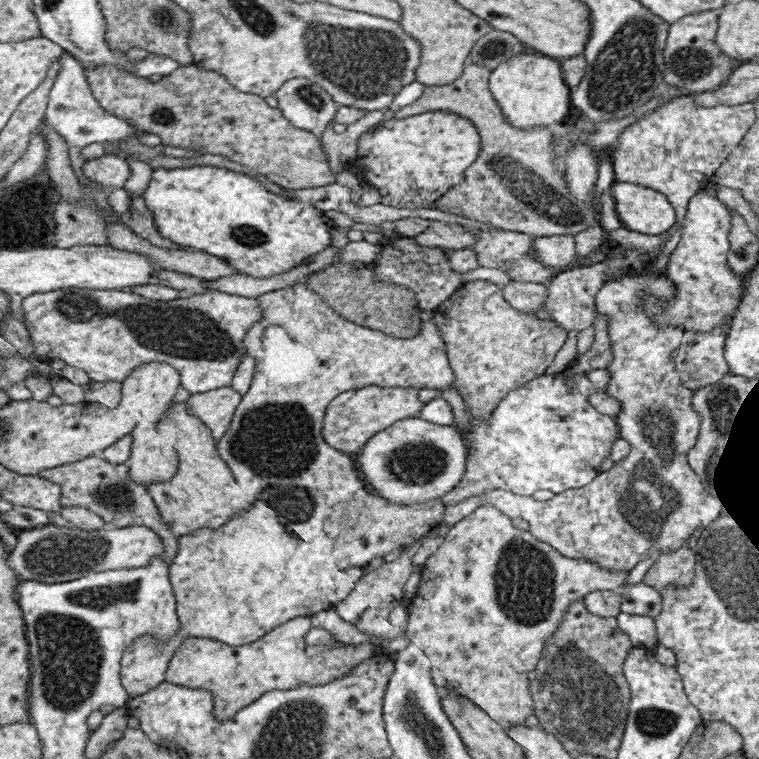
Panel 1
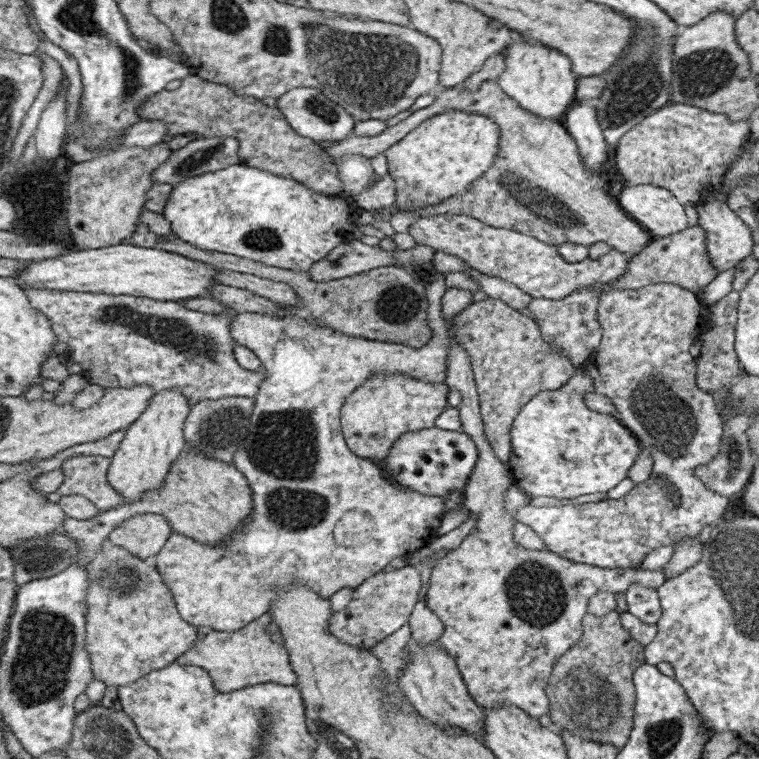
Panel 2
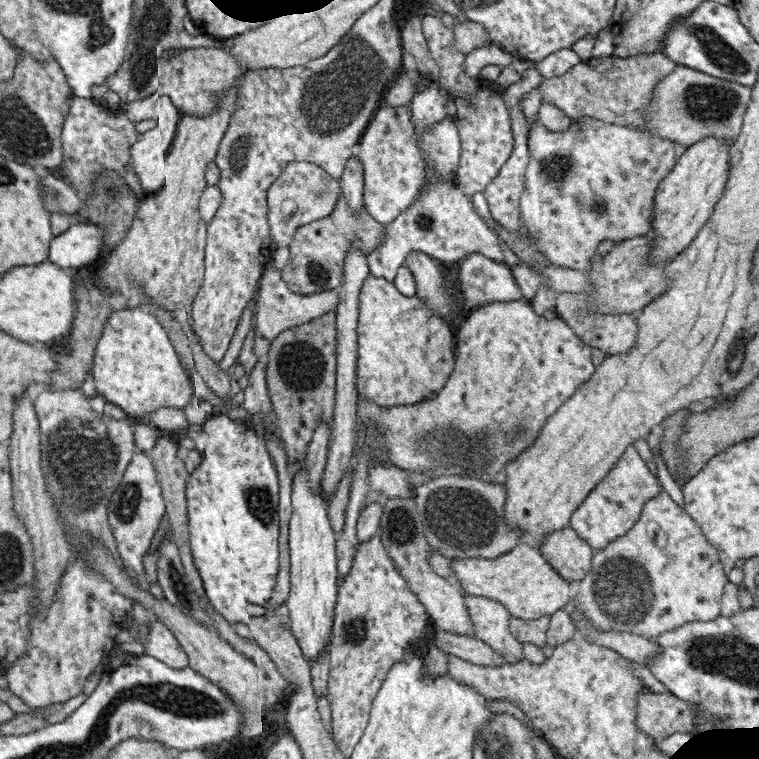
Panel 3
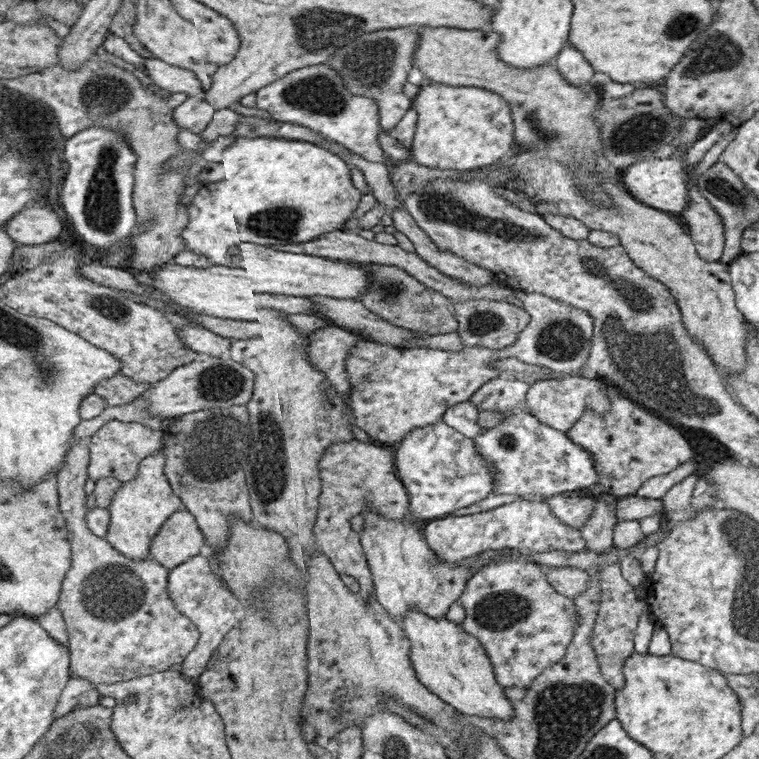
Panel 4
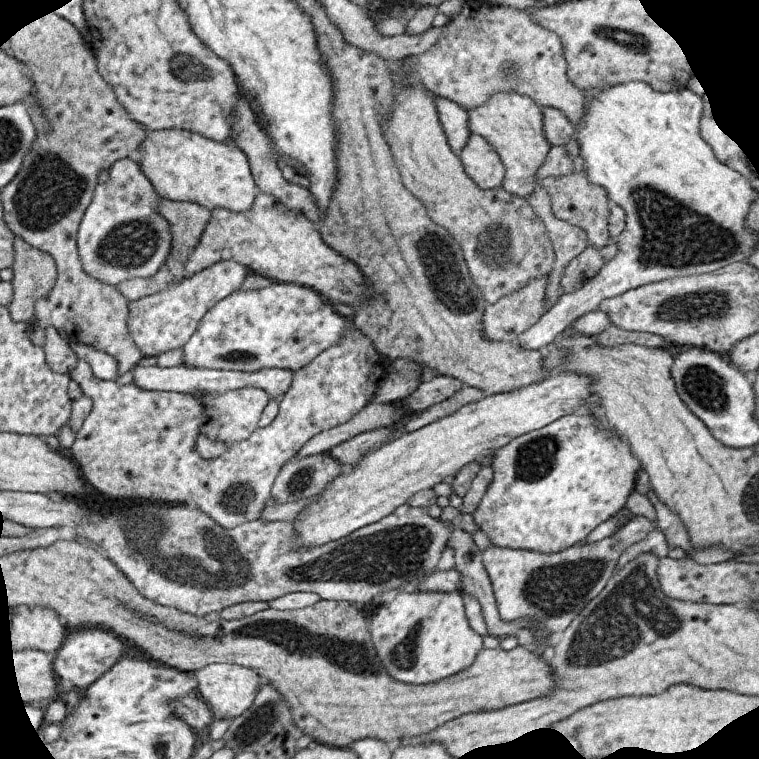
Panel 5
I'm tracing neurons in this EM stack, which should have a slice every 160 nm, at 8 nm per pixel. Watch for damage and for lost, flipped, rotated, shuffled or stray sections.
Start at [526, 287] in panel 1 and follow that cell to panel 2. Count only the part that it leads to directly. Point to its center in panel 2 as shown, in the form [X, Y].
[513, 297]

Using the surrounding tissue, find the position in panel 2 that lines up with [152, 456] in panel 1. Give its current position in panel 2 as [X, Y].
[142, 448]

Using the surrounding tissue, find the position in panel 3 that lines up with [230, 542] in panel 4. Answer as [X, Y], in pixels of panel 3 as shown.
[552, 487]

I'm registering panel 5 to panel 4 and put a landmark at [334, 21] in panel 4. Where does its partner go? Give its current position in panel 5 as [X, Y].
[592, 655]

